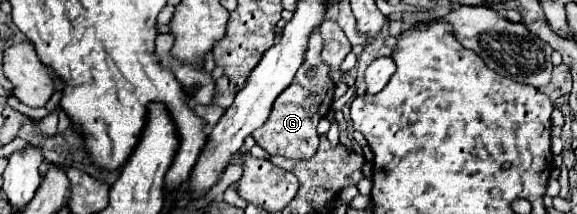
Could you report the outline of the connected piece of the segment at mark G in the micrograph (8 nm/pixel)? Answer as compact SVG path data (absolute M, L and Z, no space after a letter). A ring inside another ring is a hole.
M314 30L308 38L308 54L306 54L302 66L298 68L294 82L276 98L268 122L262 128L252 132L252 138L256 140L256 144L262 146L272 156L280 154L286 158L302 160L302 158L314 156L318 150L320 136L316 132L316 126L330 112L330 108L332 108L330 104L334 100L334 88L336 88L328 76L330 68L328 68L328 64L322 62L320 52L322 52L322 36L318 30ZM310 68L316 68L316 74L312 78L308 78Z

